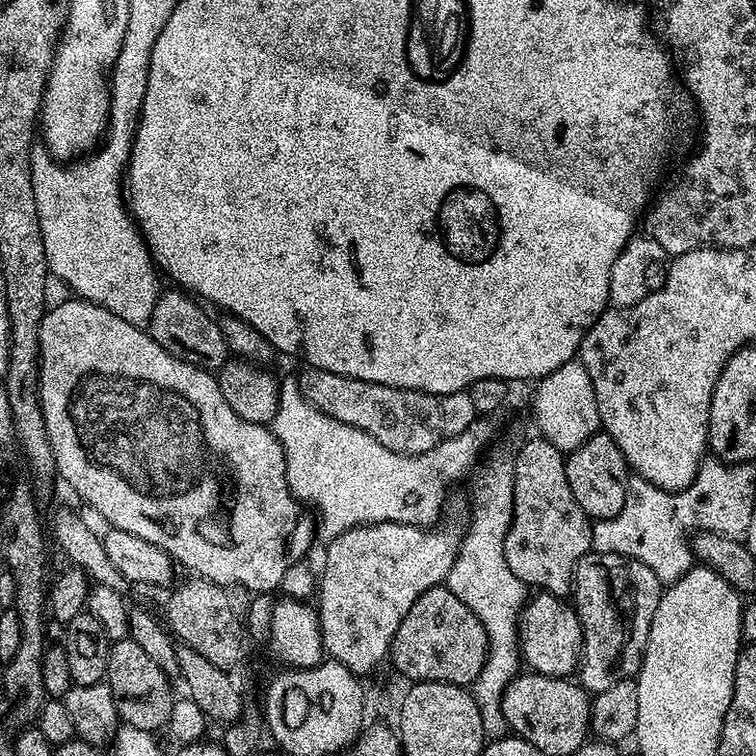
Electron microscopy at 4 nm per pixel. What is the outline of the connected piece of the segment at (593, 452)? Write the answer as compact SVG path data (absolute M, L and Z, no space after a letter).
M602 430L597 431L582 446L567 453L564 461L566 482L570 482L570 490L574 498L578 498L578 506L593 521L609 520L622 510L628 497L630 469L622 450L618 450L618 442L610 438Z

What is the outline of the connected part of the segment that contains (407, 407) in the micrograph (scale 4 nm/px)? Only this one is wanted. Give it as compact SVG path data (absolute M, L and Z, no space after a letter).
M304 366L301 367L301 369L301 372L298 372L298 383L300 386L300 393L303 394L305 400L309 400L315 408L322 410L322 412L330 418L338 418L338 422L346 422L346 426L354 426L358 430L370 434L378 443L382 446L386 446L386 450L394 450L400 454L406 454L407 456L417 456L426 450L435 448L444 436L444 431L442 430L442 410L440 409L440 402L437 397L426 394L425 392L419 392L413 388L395 388L394 386L382 386L378 382L362 382L358 378L350 378L342 374L330 374L330 370L322 370L321 368Z

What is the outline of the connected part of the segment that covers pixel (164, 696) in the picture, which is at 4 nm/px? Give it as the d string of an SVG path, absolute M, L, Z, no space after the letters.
M117 640L108 650L108 671L106 673L106 682L114 694L114 706L118 710L121 721L127 727L143 732L159 733L159 728L163 729L168 723L171 714L171 706L174 701L172 694L173 681L162 670L162 666L156 665L152 659L138 646L138 642L133 640Z

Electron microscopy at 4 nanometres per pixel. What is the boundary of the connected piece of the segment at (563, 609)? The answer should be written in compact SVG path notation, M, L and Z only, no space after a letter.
M537 591L520 613L520 655L523 663L537 676L568 678L577 671L584 631L575 607L567 599Z

